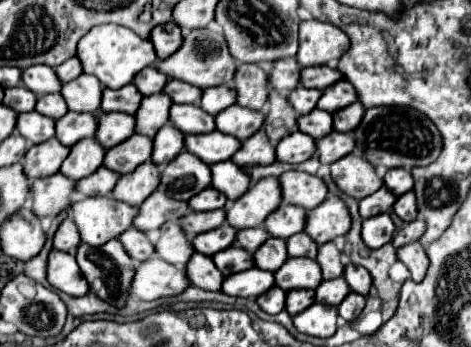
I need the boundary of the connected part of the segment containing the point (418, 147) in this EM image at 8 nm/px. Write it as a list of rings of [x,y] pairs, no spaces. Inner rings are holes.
[[[402,106],[368,108],[352,136],[356,140],[356,150],[360,150],[362,158],[366,158],[372,166],[384,164],[386,168],[406,170],[414,166],[428,166],[438,158],[442,150],[442,138],[436,126],[422,112]]]

